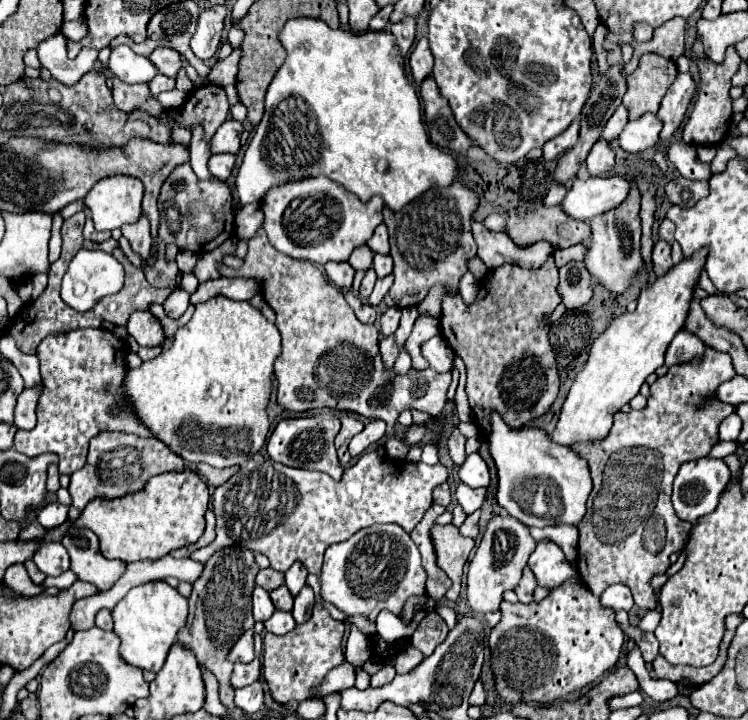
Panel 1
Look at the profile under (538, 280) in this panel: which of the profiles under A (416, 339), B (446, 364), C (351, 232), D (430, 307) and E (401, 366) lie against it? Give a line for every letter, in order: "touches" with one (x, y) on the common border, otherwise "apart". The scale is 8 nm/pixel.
A: touches (440, 326)
B: touches (448, 344)
C: apart
D: touches (440, 306)
E: apart

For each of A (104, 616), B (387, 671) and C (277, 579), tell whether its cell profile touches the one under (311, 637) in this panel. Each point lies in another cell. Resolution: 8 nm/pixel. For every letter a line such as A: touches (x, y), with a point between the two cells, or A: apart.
A: apart
B: apart
C: apart

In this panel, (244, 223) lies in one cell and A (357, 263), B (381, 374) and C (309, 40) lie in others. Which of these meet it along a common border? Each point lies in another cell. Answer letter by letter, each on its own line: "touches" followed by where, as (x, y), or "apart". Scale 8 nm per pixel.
A: apart
B: touches (254, 233)
C: touches (246, 205)

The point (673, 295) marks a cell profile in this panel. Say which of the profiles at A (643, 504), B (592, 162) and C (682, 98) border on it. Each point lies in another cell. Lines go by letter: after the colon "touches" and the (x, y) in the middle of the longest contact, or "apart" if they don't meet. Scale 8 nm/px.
A: touches (600, 439)
B: apart
C: apart

